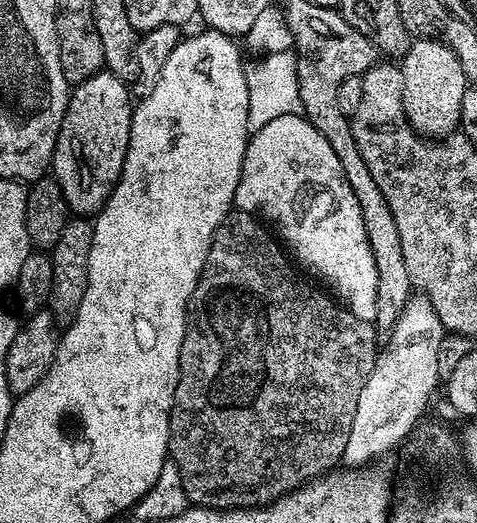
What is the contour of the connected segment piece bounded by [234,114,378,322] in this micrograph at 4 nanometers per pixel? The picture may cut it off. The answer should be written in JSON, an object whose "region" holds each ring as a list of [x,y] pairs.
{"region":[[[295,114],[274,118],[272,122],[268,122],[261,129],[251,133],[248,145],[244,151],[244,161],[242,162],[242,170],[240,171],[240,181],[236,187],[234,204],[241,212],[257,214],[267,221],[269,225],[275,224],[276,228],[274,227],[274,230],[279,239],[285,245],[288,243],[296,251],[296,258],[301,264],[299,264],[299,267],[301,269],[303,269],[302,267],[309,268],[314,275],[321,276],[329,284],[327,287],[333,293],[340,292],[341,298],[339,297],[339,299],[342,301],[343,307],[347,308],[349,312],[354,313],[359,320],[370,322],[375,319],[376,302],[378,300],[378,266],[374,266],[374,254],[370,250],[370,242],[366,236],[366,226],[362,222],[362,210],[358,206],[358,198],[354,194],[354,190],[342,170],[342,162],[338,162],[338,154],[334,154],[334,149],[330,146],[330,142],[326,142],[326,138],[322,138],[322,134],[318,134],[318,130],[314,130],[312,123],[304,119],[303,115]]]}

